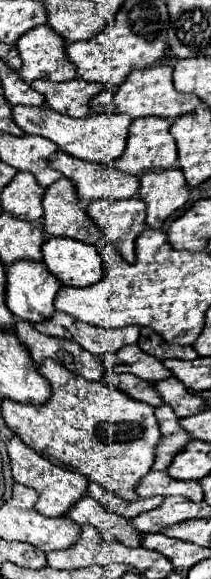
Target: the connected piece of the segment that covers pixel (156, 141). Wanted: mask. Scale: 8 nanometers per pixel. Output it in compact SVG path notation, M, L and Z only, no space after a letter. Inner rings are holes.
M139 117L131 123L127 149L119 159L113 161L113 167L125 169L127 173L145 173L149 169L161 169L161 167L173 167L177 161L177 145L175 139L169 133L169 119L165 117Z

